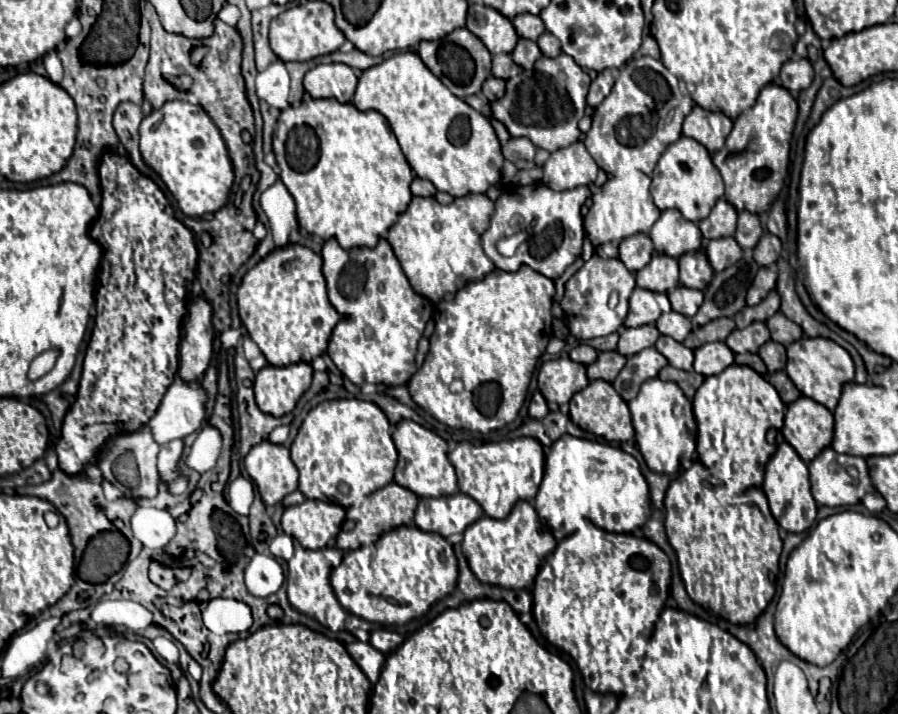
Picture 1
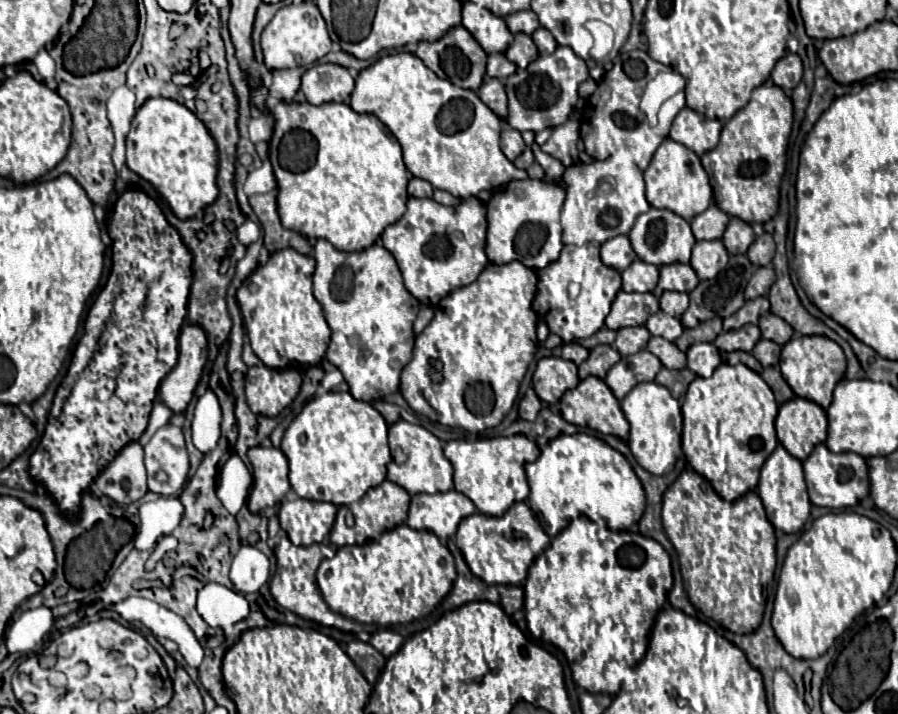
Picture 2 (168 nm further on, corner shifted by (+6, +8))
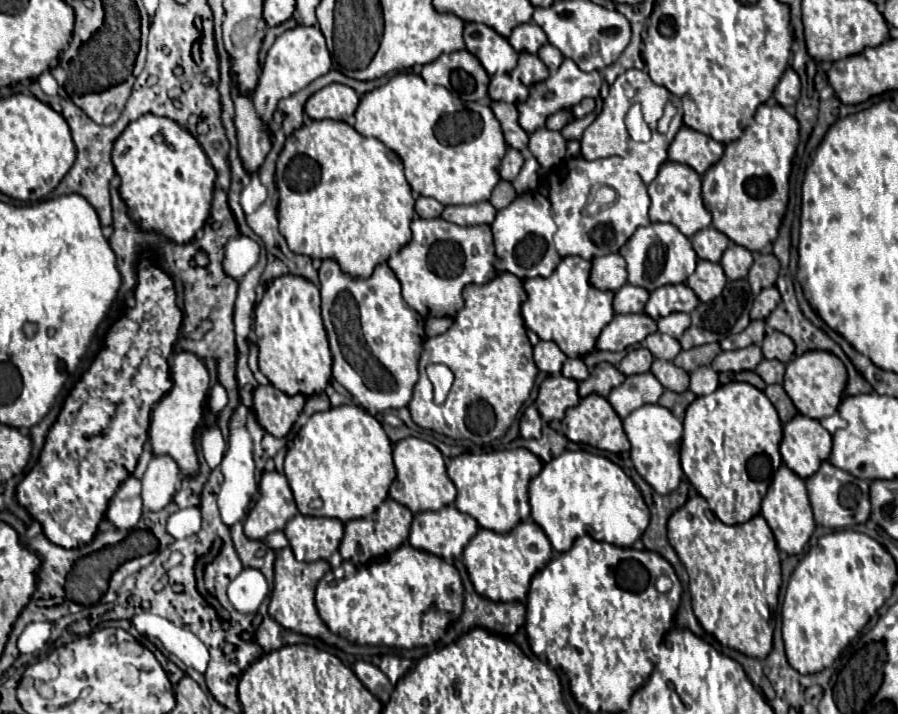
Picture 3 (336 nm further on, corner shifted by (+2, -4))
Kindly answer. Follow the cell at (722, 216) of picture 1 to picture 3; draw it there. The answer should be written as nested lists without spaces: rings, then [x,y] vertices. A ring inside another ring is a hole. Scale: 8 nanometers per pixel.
[[[709,226],[705,230],[699,230],[691,238],[691,244],[693,244],[693,248],[695,248],[699,258],[709,260],[709,262],[719,262],[721,254],[729,246],[729,238],[723,232],[719,232],[713,226]]]

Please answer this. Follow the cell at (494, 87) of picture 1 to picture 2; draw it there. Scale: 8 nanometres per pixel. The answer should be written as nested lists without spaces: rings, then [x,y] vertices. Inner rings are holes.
[[[485,78],[481,88],[479,88],[479,98],[501,118],[507,120],[507,96],[505,96],[505,86],[501,80],[491,80]]]

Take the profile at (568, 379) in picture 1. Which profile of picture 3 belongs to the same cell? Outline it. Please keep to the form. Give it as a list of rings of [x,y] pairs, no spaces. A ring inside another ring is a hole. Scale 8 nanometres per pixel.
[[[547,376],[539,386],[535,404],[545,420],[561,420],[567,408],[579,404],[577,382],[565,376]]]

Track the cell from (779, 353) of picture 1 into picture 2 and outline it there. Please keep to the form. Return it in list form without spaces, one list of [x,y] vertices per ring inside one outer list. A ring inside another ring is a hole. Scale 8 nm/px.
[[[759,340],[751,352],[763,366],[775,366],[780,361],[781,346],[771,340]]]

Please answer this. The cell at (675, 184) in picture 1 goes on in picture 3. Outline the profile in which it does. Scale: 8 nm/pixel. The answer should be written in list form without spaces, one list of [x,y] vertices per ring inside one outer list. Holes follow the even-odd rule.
[[[667,160],[659,170],[657,178],[649,184],[649,198],[651,198],[649,206],[651,222],[669,222],[689,238],[695,232],[711,226],[711,212],[707,210],[701,196],[701,176],[687,164]]]

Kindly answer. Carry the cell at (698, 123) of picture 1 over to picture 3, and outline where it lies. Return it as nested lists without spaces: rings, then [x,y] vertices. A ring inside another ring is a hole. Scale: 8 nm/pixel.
[[[681,126],[669,146],[669,160],[691,166],[697,174],[703,174],[723,156],[723,144],[711,140],[711,136]]]

